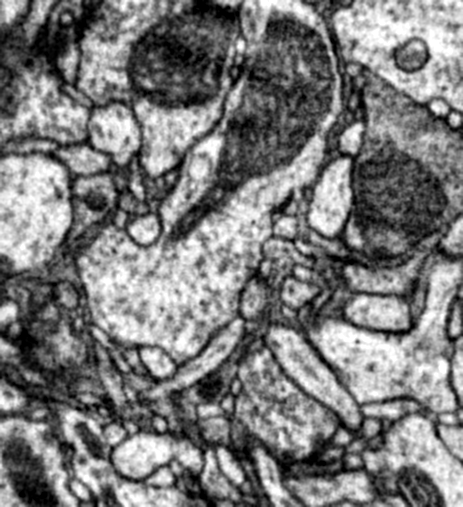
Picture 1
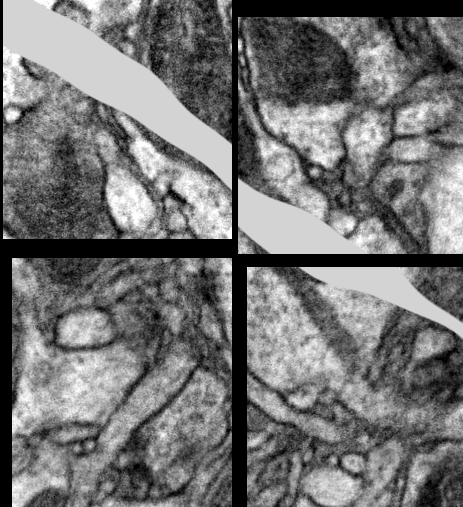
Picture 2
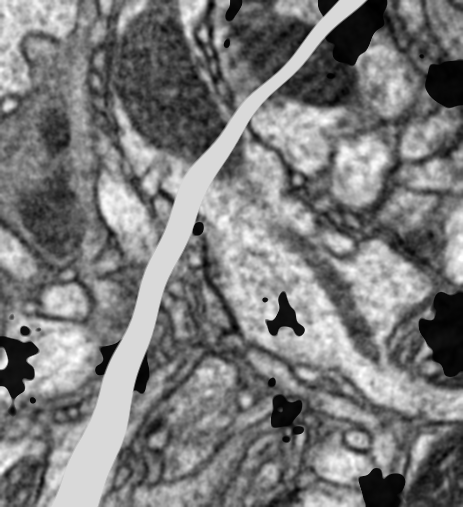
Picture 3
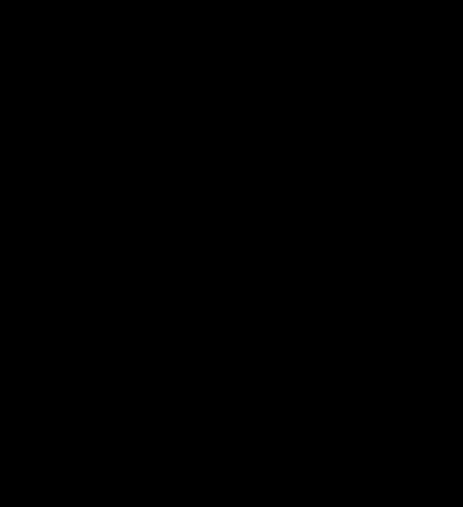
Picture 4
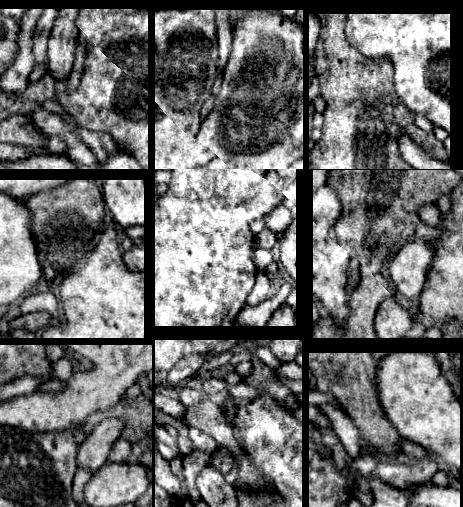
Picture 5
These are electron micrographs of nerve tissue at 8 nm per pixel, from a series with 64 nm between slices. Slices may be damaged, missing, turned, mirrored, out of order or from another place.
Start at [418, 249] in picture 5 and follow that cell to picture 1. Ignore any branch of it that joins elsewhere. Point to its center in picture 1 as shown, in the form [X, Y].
[462, 235]

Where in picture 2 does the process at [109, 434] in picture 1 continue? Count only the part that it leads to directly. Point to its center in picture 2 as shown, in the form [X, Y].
[351, 462]

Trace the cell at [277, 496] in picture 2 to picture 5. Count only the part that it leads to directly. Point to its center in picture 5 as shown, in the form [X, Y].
[219, 495]

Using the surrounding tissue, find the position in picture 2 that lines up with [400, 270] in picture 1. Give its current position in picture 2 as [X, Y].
[64, 289]

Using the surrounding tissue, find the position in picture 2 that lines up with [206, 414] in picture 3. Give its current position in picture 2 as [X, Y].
[196, 431]

